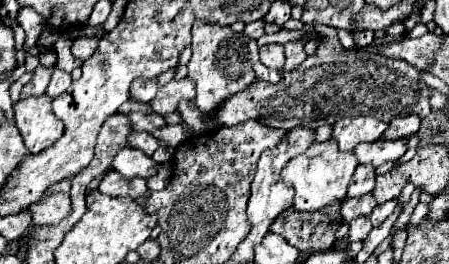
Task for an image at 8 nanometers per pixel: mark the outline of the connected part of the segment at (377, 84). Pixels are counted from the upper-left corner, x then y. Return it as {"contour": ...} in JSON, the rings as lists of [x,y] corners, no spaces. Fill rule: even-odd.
{"contour":[[[317,23],[313,25],[313,29],[317,29],[325,37],[325,41],[319,43],[315,55],[307,57],[295,71],[281,69],[281,81],[277,85],[257,79],[243,93],[229,97],[213,115],[205,115],[193,103],[181,101],[179,113],[183,115],[183,121],[195,133],[201,133],[203,123],[209,119],[215,119],[225,127],[233,127],[237,123],[255,119],[261,125],[289,131],[295,127],[317,129],[321,125],[331,125],[337,119],[349,115],[369,115],[387,123],[395,117],[411,113],[417,113],[421,119],[429,115],[429,87],[419,79],[419,69],[407,65],[403,59],[389,59],[383,55],[363,51],[347,51],[339,43],[331,27]]]}

